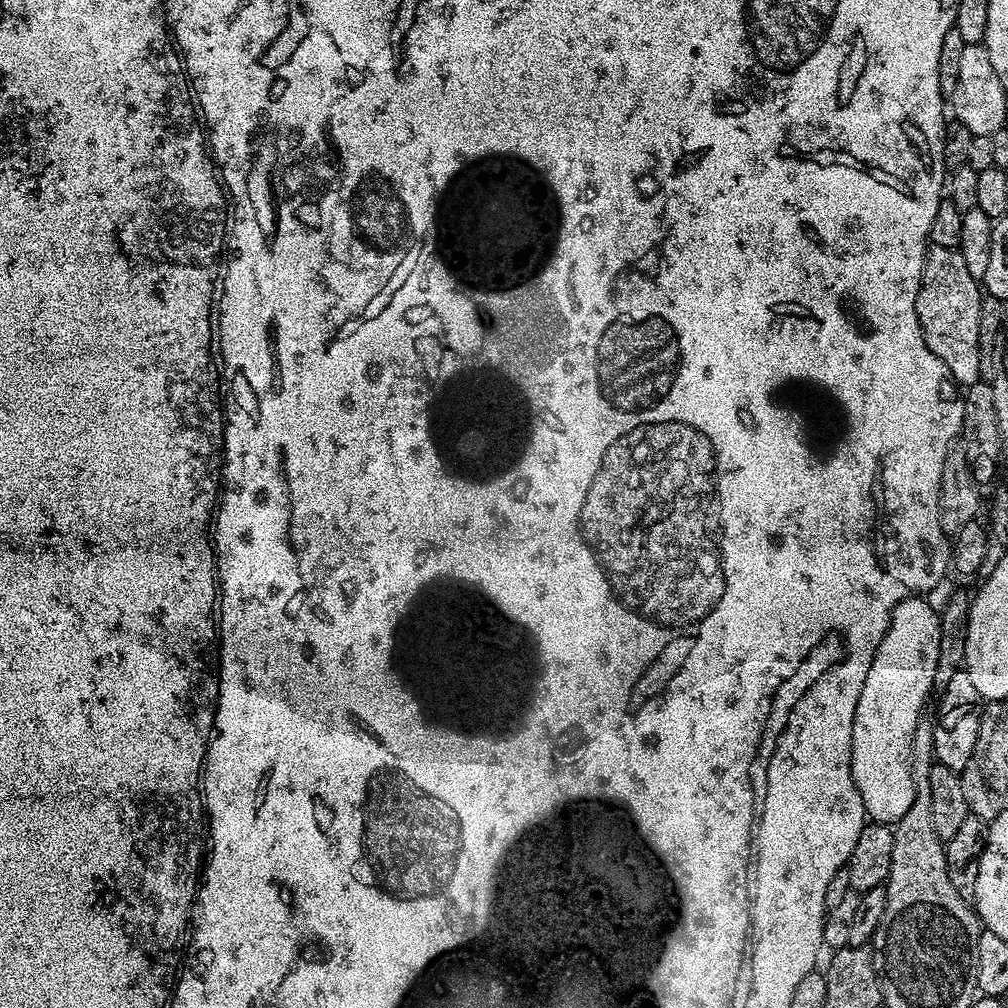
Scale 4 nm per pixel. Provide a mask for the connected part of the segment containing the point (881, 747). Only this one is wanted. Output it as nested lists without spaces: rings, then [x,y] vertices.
[[[912,596],[896,605],[892,611],[890,626],[874,654],[874,662],[870,662],[870,674],[866,674],[866,682],[854,710],[852,731],[852,773],[858,794],[862,796],[864,815],[869,821],[895,826],[914,802],[915,787],[910,770],[911,739],[925,711],[923,708],[928,700],[928,692],[933,691],[939,641],[939,611],[932,609],[924,598]]]

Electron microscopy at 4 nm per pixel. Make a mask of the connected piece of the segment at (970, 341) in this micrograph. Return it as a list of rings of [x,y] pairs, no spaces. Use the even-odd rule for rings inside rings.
[[[932,244],[928,252],[924,255],[924,269],[920,279],[920,289],[916,299],[916,309],[918,310],[918,322],[922,326],[922,334],[926,346],[946,366],[946,370],[953,378],[957,385],[967,386],[969,384],[981,383],[980,376],[980,349],[982,343],[979,338],[979,310],[982,299],[982,288],[970,274],[970,269],[966,267],[966,262],[962,259],[959,248],[947,248]]]

